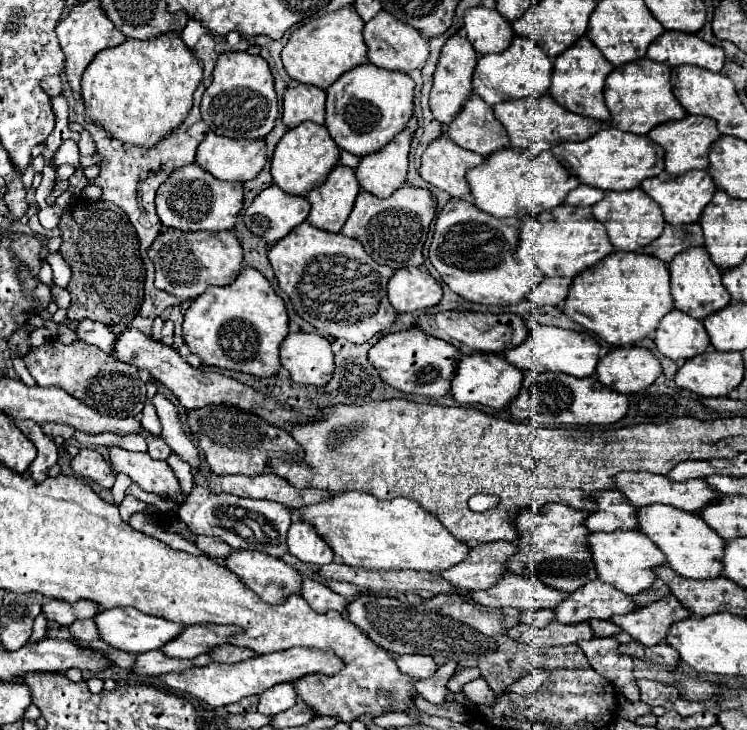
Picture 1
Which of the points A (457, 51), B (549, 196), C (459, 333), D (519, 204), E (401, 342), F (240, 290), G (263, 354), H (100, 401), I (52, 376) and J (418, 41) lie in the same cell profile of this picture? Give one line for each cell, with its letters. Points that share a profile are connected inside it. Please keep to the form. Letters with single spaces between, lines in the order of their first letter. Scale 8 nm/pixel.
A
B D
C
E
F G
H I
J

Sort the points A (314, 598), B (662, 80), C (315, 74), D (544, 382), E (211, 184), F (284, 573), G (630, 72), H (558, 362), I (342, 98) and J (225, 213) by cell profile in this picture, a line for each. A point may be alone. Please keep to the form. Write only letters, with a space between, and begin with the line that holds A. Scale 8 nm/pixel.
A
B G
C
D
E J
F
H
I

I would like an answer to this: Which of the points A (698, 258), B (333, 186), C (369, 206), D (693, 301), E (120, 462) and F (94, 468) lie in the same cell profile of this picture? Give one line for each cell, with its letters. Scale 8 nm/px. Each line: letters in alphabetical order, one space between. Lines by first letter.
A D
B
C
E
F

